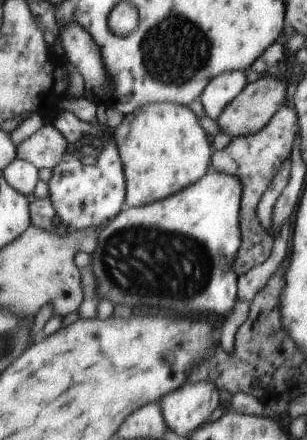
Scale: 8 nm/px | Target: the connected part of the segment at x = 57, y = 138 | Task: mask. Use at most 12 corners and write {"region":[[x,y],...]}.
{"region":[[50,123],[26,137],[17,158],[53,169],[69,141]]}

